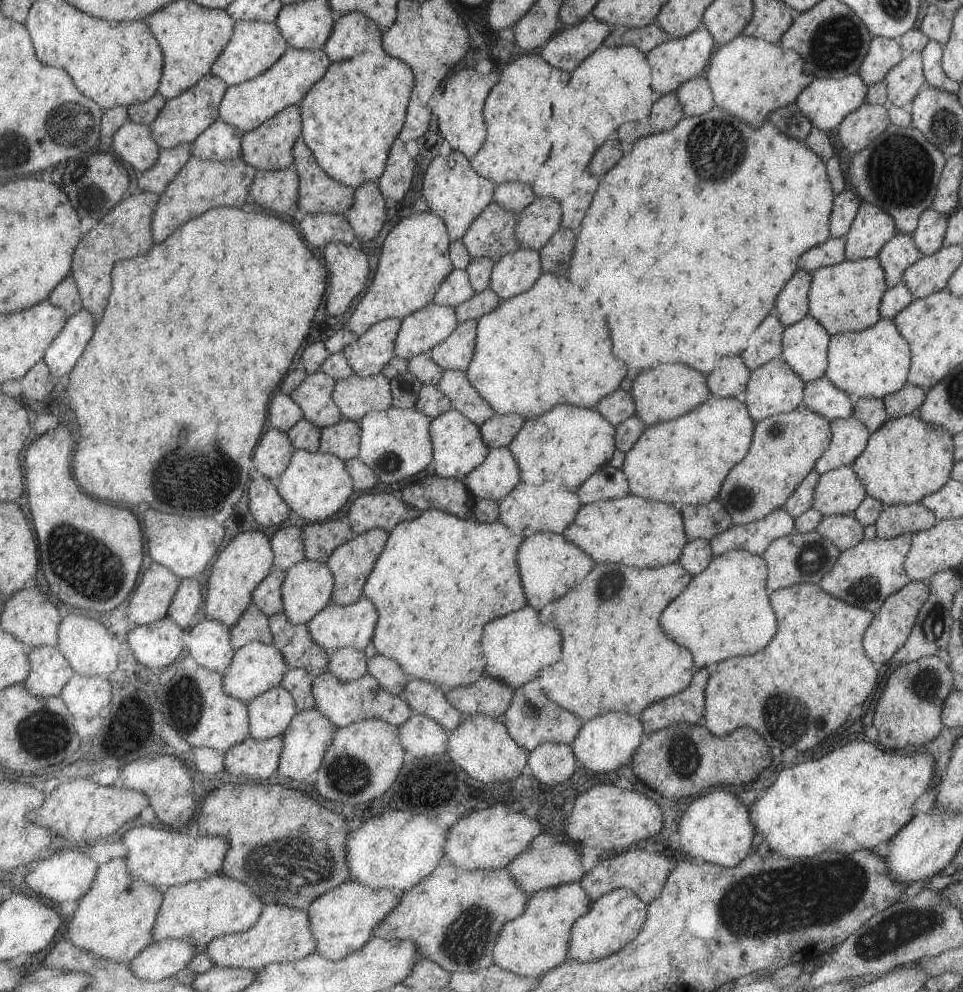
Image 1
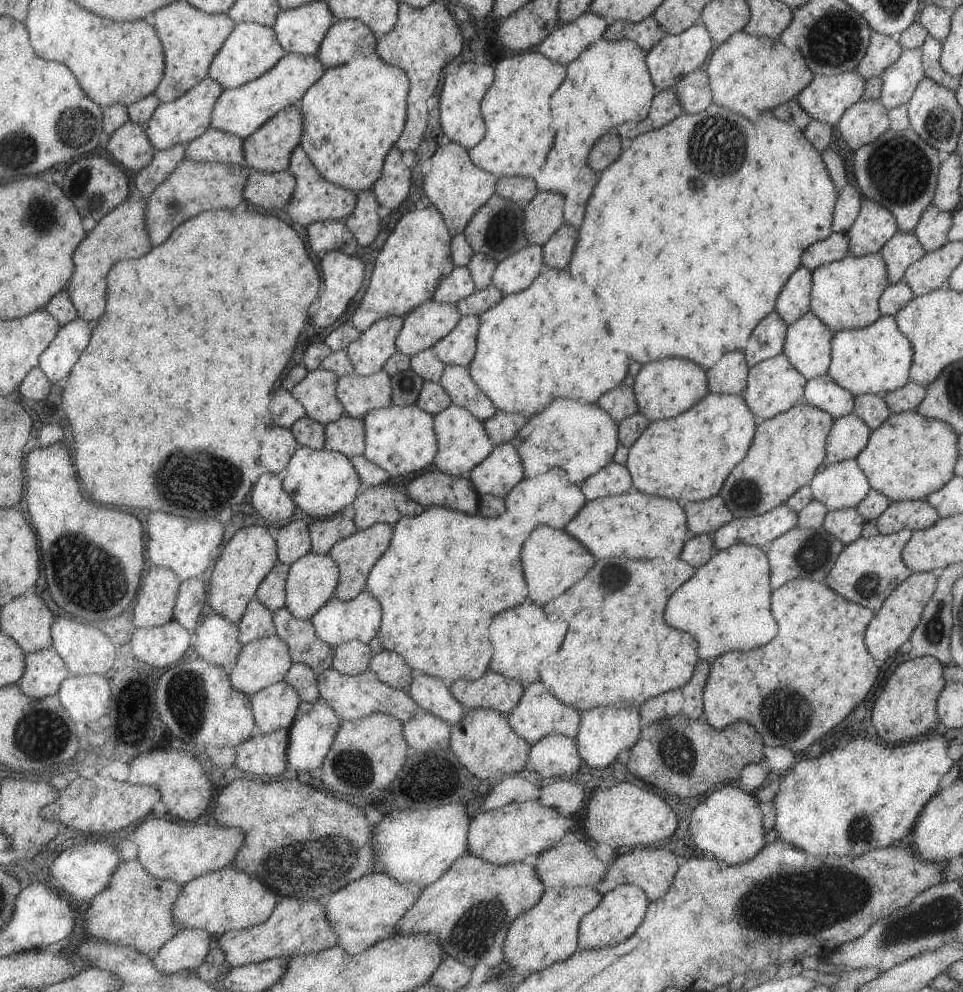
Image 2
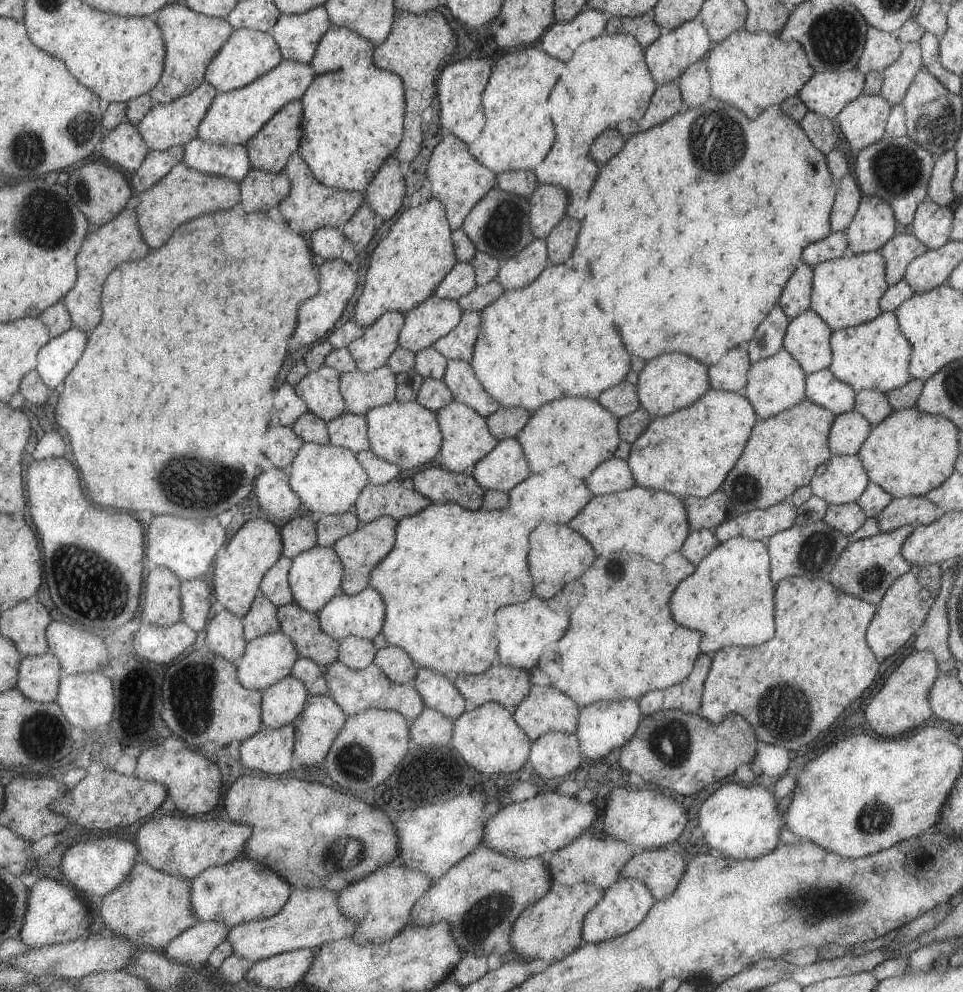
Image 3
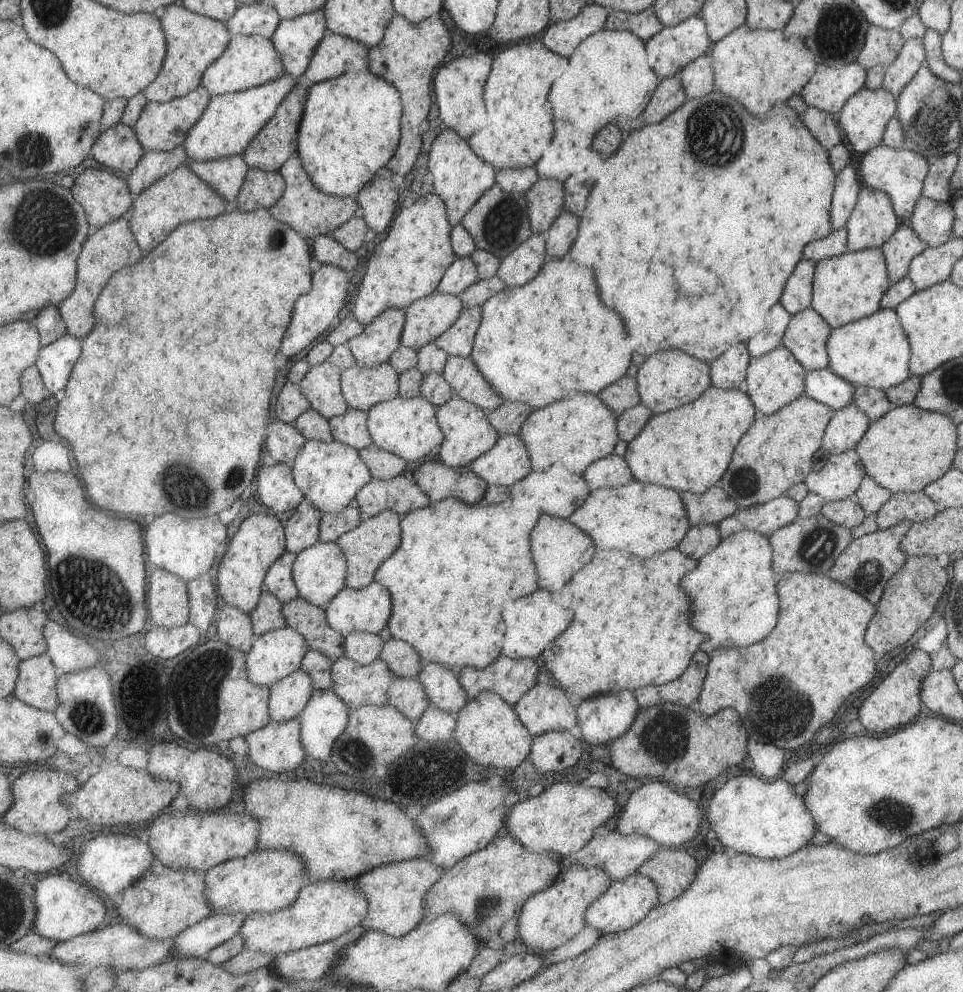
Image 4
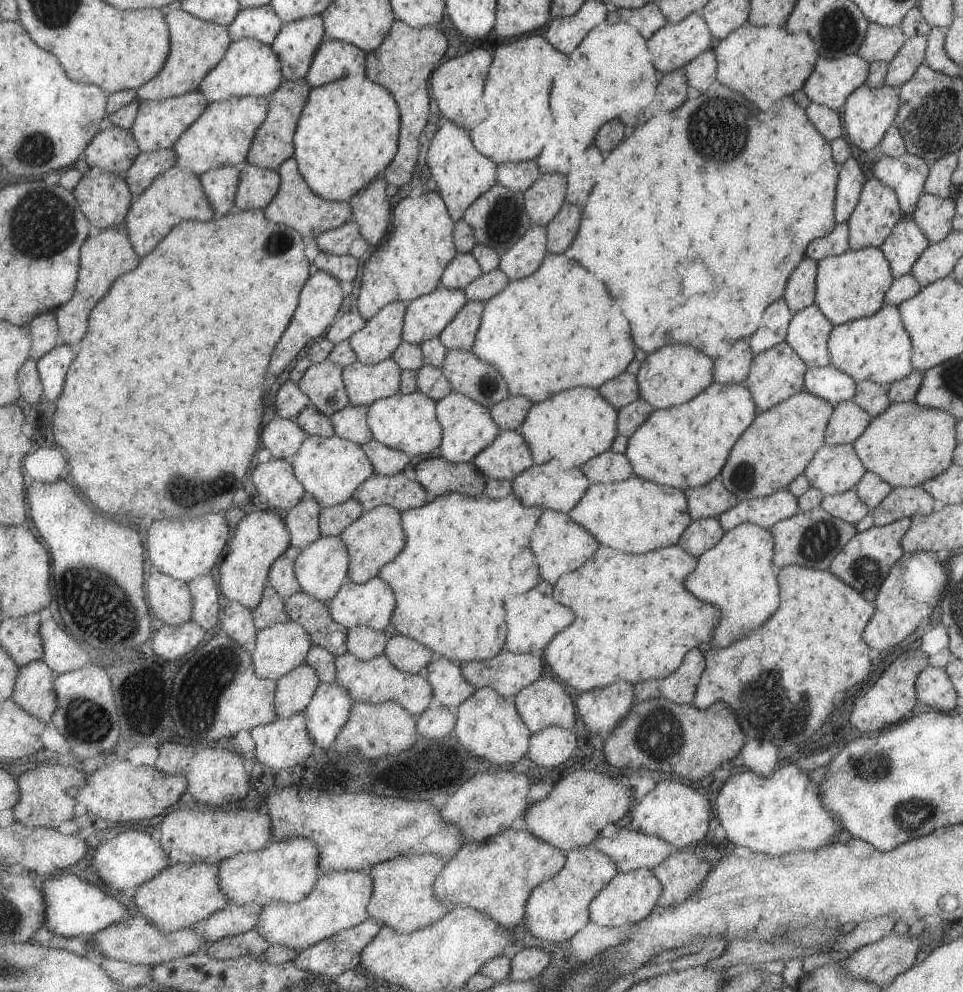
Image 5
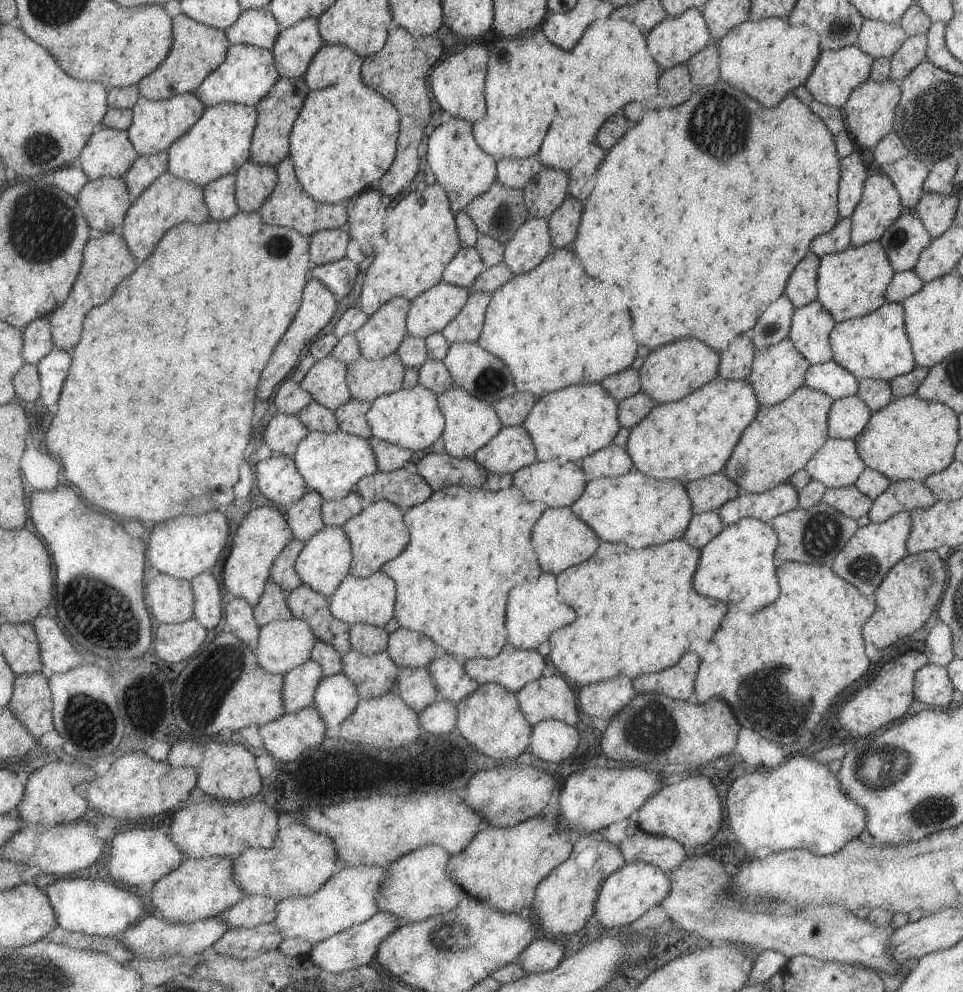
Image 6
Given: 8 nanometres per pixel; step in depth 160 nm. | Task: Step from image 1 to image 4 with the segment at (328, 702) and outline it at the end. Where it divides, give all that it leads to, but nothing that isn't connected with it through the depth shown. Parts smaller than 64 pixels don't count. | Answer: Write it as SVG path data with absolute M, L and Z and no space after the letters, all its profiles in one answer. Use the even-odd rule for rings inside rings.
M341 655L331 662L331 682L333 692L349 707L355 709L363 705L391 705L413 724L431 706L425 691L417 678L406 679L395 676L381 659L369 665L360 665Z

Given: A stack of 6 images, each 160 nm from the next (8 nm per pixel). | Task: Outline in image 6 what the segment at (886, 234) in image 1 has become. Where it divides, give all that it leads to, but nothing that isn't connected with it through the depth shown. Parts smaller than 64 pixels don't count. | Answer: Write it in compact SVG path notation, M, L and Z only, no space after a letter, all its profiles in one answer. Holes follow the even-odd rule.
M881 171L867 175L864 180L862 197L855 205L850 216L850 246L858 247L862 244L878 241L883 231L903 212L900 196L893 183Z

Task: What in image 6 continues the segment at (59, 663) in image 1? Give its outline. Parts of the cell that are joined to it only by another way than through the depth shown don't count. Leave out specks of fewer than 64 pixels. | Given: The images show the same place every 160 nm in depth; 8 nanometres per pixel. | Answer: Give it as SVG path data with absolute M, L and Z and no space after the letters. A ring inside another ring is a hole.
M47 671L17 676L14 686L14 697L10 702L11 710L21 719L21 722L37 737L45 732L55 730L54 694Z

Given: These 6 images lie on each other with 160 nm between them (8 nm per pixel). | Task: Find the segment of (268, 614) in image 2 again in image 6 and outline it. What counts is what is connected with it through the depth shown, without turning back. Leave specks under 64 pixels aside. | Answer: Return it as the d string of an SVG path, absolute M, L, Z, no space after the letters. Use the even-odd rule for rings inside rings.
M273 580L266 584L266 592L263 593L259 604L254 607L254 611L260 627L275 621L291 620L294 617L288 605L288 593Z

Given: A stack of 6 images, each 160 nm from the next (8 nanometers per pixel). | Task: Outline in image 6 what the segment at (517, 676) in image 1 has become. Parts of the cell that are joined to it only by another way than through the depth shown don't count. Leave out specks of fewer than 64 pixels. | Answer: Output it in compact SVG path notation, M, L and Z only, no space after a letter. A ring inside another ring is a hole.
M541 574L535 584L515 585L509 589L506 600L506 639L509 644L519 650L535 649L541 642L548 640L554 630L571 624L576 614L569 606L563 604L556 589L556 576L554 574Z

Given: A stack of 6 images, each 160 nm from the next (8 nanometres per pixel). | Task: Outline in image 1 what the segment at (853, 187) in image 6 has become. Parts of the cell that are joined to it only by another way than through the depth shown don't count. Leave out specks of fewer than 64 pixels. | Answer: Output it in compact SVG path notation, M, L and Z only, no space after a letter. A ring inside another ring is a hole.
M844 190L841 194L834 195L829 215L830 237L843 237L847 234L860 201L858 195L851 190Z

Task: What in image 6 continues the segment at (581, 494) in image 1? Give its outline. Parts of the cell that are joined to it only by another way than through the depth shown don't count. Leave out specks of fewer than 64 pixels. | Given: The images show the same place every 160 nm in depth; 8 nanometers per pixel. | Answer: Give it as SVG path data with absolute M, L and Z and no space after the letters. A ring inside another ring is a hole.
M613 444L604 446L601 450L583 457L578 463L589 480L616 477L633 470L627 451Z

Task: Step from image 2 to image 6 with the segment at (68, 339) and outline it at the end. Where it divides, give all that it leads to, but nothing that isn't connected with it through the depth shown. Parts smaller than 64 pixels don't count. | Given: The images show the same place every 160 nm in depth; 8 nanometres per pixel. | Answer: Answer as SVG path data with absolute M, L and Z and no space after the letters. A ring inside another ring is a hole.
M56 346L36 365L42 382L42 397L40 399L47 408L59 406L64 384L73 364L72 353Z

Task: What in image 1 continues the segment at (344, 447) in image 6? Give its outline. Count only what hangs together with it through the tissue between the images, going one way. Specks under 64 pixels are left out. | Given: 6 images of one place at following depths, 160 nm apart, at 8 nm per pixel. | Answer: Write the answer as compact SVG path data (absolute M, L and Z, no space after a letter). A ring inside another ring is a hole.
M297 449L289 468L278 482L278 491L299 517L308 520L309 523L316 523L331 518L347 502L354 490L352 478L343 460L321 451L312 453L305 449Z

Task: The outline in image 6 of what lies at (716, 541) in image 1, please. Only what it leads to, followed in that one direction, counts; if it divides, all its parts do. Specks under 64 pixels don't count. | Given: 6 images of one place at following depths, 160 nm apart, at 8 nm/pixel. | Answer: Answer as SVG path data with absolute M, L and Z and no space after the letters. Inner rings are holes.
M785 482L762 493L739 492L738 496L724 502L717 510L724 525L751 517L764 523L777 515L798 508L798 490Z

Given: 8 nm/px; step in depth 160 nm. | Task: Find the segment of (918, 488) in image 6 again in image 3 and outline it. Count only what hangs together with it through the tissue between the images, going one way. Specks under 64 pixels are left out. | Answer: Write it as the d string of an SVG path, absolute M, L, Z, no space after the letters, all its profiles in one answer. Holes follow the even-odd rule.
M901 497L891 502L876 516L878 529L881 533L898 529L903 525L916 527L928 525L942 514L927 497Z

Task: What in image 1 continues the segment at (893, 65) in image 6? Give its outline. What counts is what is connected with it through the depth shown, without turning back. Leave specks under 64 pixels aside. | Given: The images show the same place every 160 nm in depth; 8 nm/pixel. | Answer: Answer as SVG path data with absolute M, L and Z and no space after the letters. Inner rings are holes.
M905 54L884 76L886 100L896 107L908 108L909 103L925 85L922 73L922 54Z

